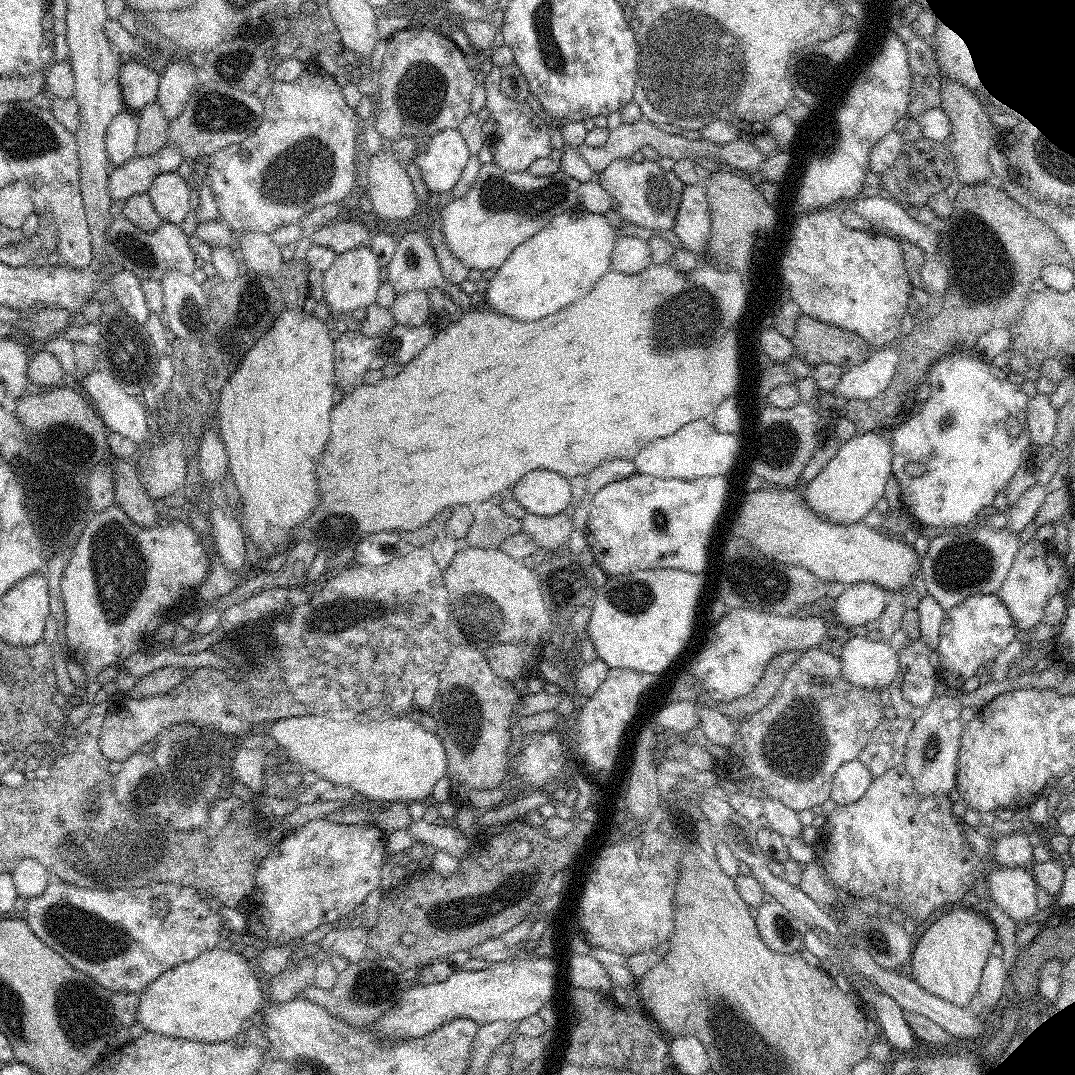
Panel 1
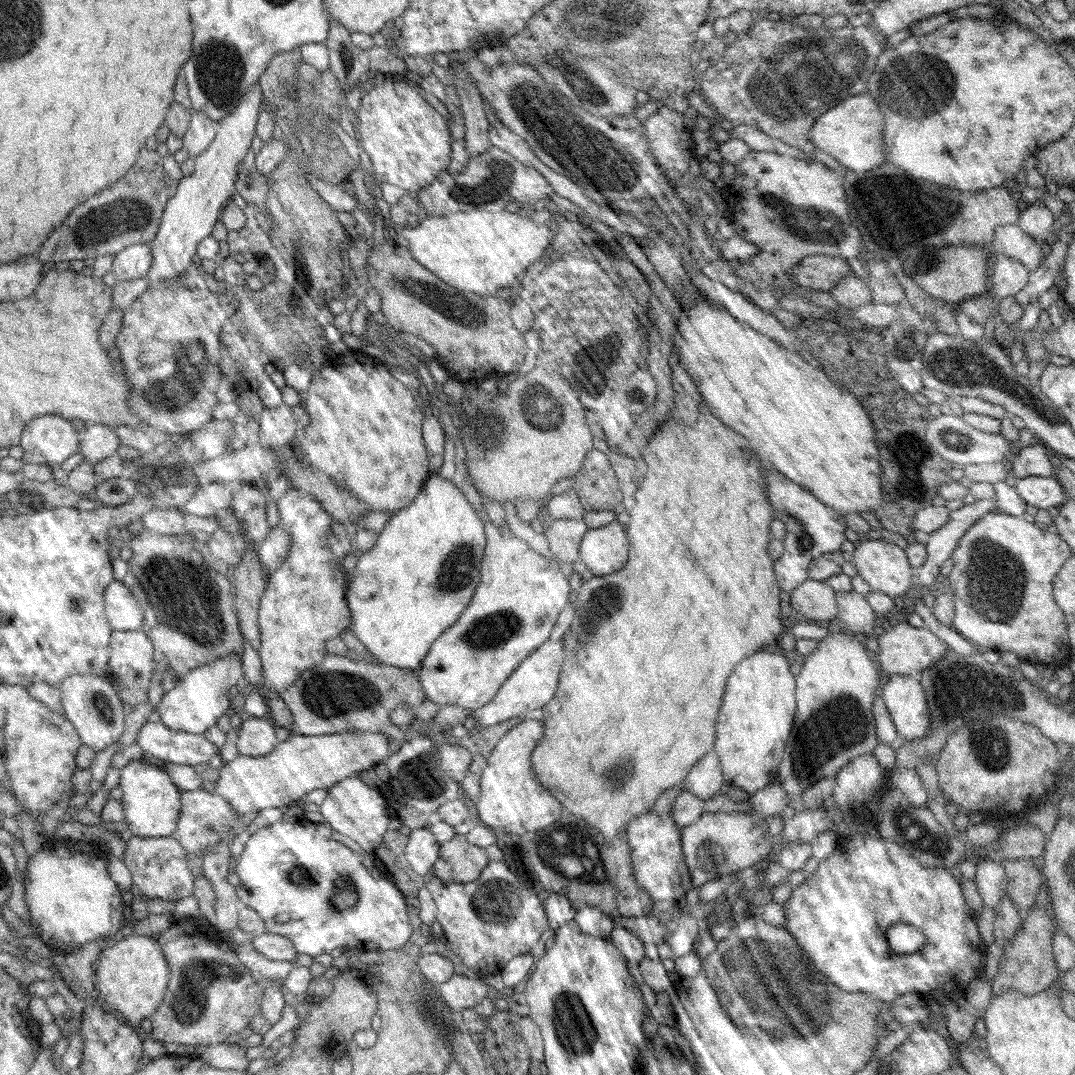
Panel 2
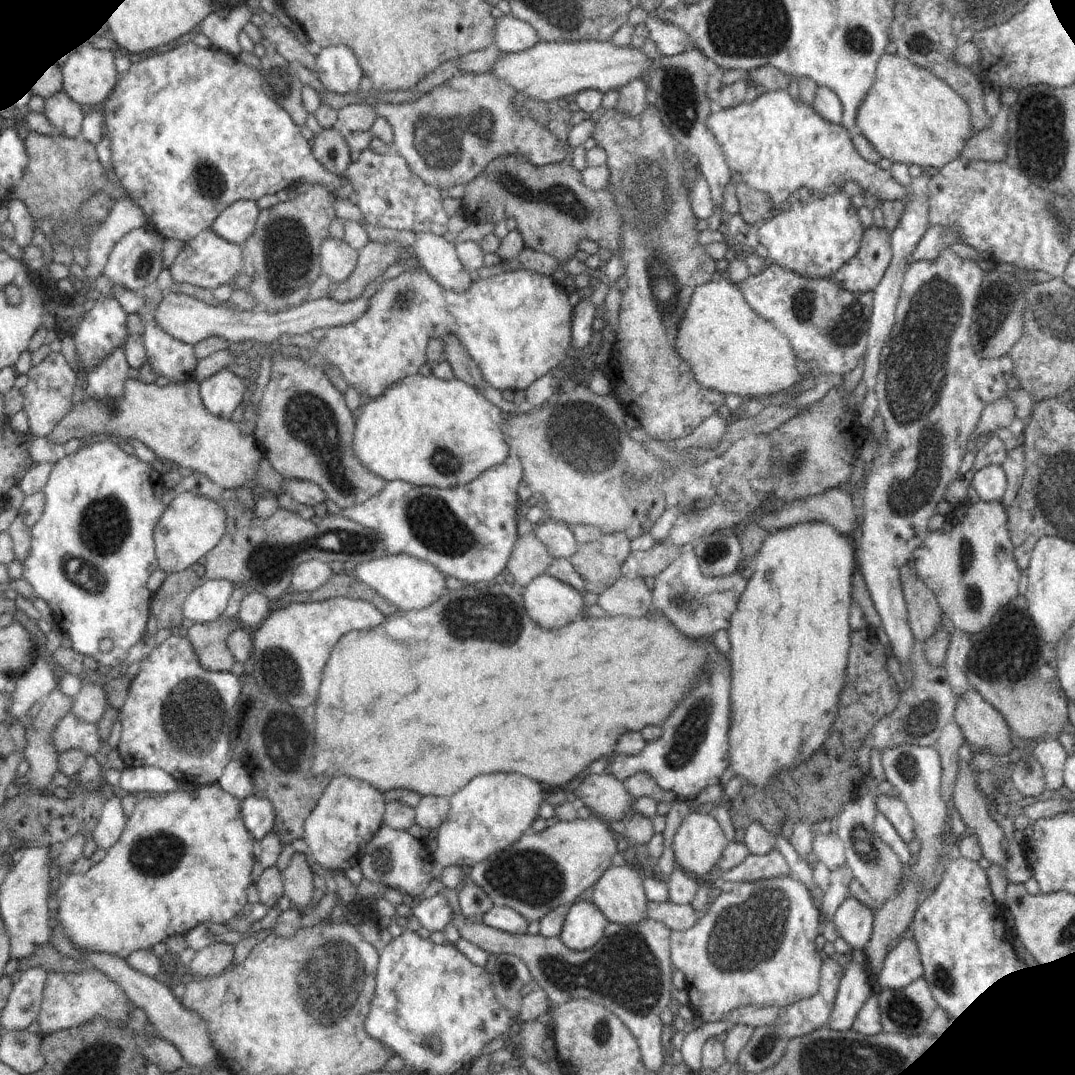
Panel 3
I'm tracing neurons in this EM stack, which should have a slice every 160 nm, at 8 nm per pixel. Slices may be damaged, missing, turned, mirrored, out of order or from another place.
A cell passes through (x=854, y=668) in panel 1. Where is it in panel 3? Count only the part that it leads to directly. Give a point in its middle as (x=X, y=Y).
(x=178, y=315)

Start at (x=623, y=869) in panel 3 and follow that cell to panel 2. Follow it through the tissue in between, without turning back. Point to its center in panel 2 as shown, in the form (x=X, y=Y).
(x=906, y=648)

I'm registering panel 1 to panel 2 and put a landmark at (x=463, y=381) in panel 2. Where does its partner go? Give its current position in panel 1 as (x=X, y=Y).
(x=528, y=689)

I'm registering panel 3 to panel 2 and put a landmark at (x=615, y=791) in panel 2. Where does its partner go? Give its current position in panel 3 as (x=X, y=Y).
(x=365, y=744)

